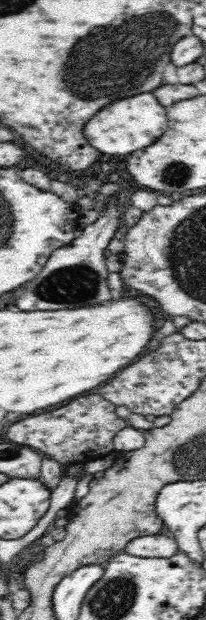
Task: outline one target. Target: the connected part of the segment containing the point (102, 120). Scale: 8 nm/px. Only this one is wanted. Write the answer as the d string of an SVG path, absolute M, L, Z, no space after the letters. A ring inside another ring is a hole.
M142 93L106 105L86 123L86 127L82 127L82 133L88 144L103 156L128 155L154 143L162 135L162 131L166 131L166 123L166 109L158 103L152 93Z

